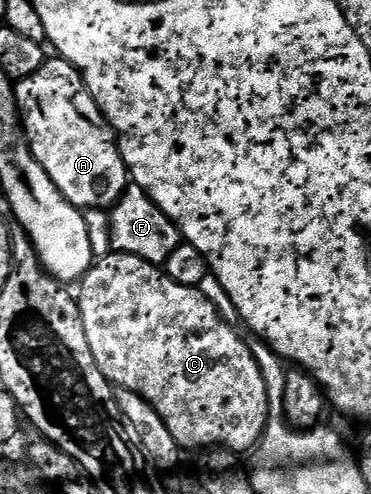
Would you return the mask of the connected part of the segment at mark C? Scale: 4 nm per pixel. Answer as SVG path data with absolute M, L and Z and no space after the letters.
M109 253L104 259L96 259L92 267L84 274L84 278L79 280L80 295L78 291L78 302L80 304L80 316L82 317L82 329L86 329L86 341L90 341L90 353L94 353L94 361L98 369L108 378L113 388L125 387L134 393L138 393L166 421L166 429L170 429L170 434L174 441L185 452L201 449L223 449L237 453L251 452L259 443L264 431L268 427L268 390L266 381L262 377L262 369L258 361L252 356L251 346L232 328L233 324L220 316L220 310L201 293L199 287L187 287L178 285L166 274L157 264L142 261L142 257L137 255L122 255L119 253Z

